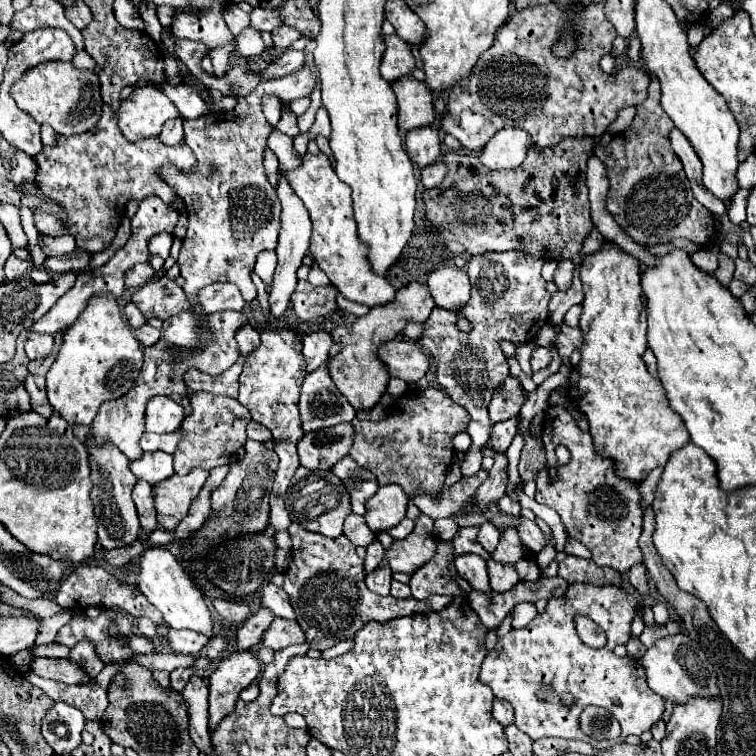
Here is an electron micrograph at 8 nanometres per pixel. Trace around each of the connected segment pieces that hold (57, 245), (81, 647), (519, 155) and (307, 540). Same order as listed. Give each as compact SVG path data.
M60 235L60 237L40 237L40 247L42 251L50 255L66 255L76 249L74 237L72 235Z
M80 641L80 643L70 651L68 659L70 659L72 663L78 663L82 669L86 669L86 673L88 673L92 679L94 679L94 677L102 671L102 667L104 667L104 663L98 659L98 655L94 653L94 647L92 647L88 641Z
M502 129L490 139L490 143L482 149L480 161L492 169L514 169L520 167L526 151L532 147L532 139L526 131L522 129Z
M292 523L290 537L294 563L284 573L282 589L288 593L296 611L296 621L306 633L312 649L330 649L336 643L354 637L356 631L364 627L364 623L390 621L394 617L412 615L416 611L440 611L452 601L452 597L446 595L434 595L427 601L418 601L412 597L398 601L392 595L380 597L366 587L362 559L356 555L354 545L344 535L328 539L320 533L302 529L298 523Z

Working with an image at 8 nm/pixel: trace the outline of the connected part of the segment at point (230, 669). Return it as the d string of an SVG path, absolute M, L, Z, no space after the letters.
M238 651L230 657L222 659L220 665L212 671L208 687L210 687L210 733L218 723L236 707L238 695L244 687L256 683L260 675L260 661L252 651Z

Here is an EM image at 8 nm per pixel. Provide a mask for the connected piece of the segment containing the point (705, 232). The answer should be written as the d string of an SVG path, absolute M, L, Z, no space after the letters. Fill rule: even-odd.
M652 79L646 101L636 107L632 127L636 127L634 133L618 133L608 145L598 145L594 149L594 155L604 161L610 179L606 211L638 245L670 243L676 237L686 237L698 245L706 245L716 237L714 217L694 199L682 163L670 147L668 133L674 123L660 107L658 79Z

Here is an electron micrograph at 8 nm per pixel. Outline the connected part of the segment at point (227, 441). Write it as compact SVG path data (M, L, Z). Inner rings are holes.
M210 393L190 395L190 405L194 411L182 423L182 443L178 443L178 449L174 453L174 471L178 475L186 475L194 467L210 471L214 467L238 461L244 455L246 425L252 419L250 411L232 397Z

